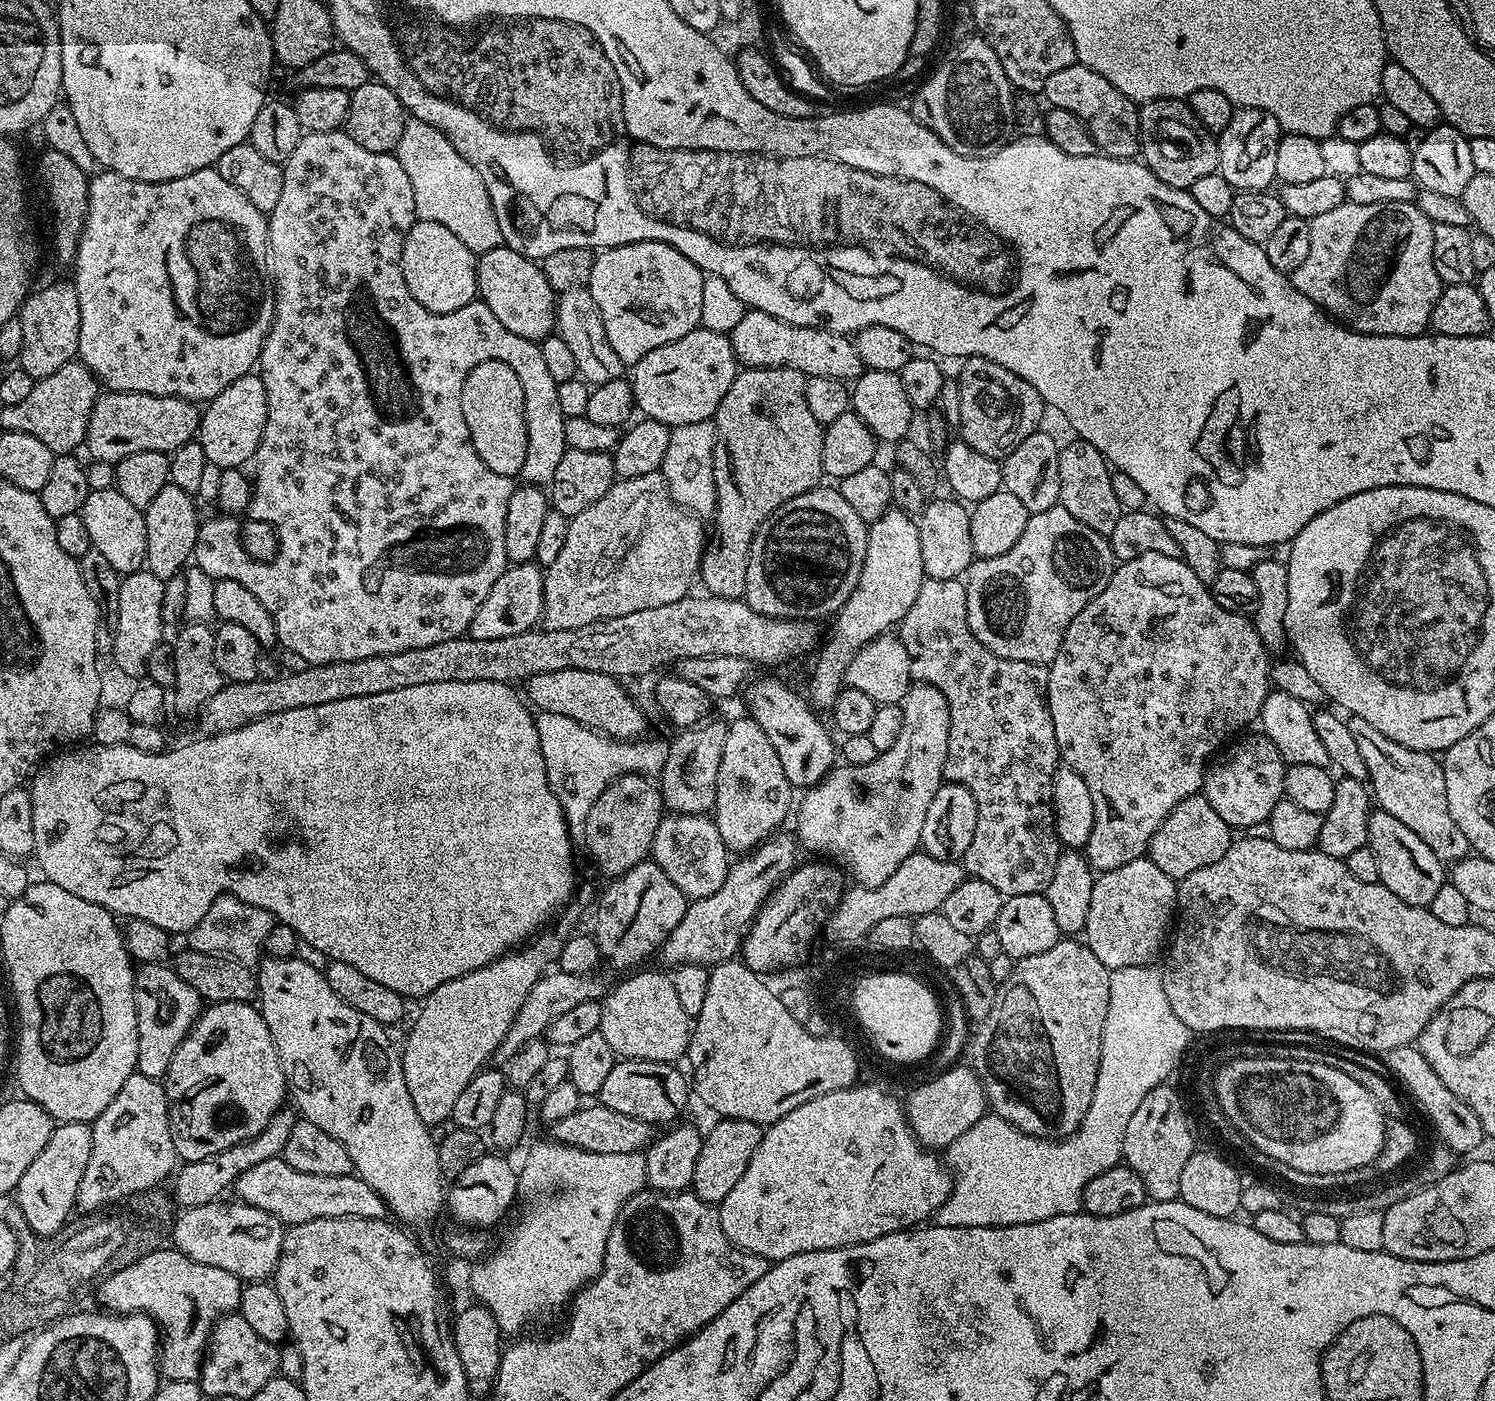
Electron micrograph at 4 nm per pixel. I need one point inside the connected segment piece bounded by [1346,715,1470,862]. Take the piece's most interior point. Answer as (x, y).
(1410, 785)

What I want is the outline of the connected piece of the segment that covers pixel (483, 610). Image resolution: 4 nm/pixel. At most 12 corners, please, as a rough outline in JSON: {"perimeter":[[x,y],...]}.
{"perimeter":[[513,564],[470,622],[471,638],[510,638],[541,623],[544,574]]}

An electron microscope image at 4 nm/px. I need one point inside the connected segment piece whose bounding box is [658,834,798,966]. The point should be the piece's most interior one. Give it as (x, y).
(713, 928)

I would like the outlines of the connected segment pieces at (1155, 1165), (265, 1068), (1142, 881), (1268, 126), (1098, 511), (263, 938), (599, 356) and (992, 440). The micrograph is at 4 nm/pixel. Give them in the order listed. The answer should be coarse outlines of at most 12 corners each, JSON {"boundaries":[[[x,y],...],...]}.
{"boundaries":[[[1168,1082],[1126,1125],[1123,1163],[1153,1201],[1179,1197],[1198,1148]],[[209,1003],[166,1077],[181,1161],[262,1134],[286,1081],[259,1007]],[[1147,858],[1099,873],[1082,933],[1109,970],[1151,965],[1177,881]],[[1236,108],[1218,134],[1219,172],[1266,192],[1282,129],[1274,114]],[[1073,438],[1058,458],[1059,504],[1105,538],[1122,509],[1110,465]],[[225,894],[187,945],[252,966],[276,919]],[[587,286],[559,293],[554,332],[579,379],[619,380],[598,302]],[[985,356],[958,373],[959,439],[1003,461],[1045,402]]]}

